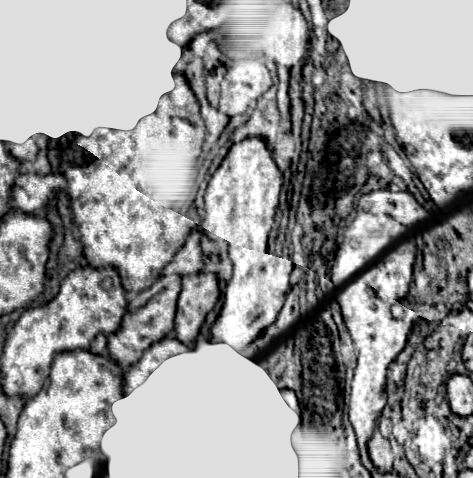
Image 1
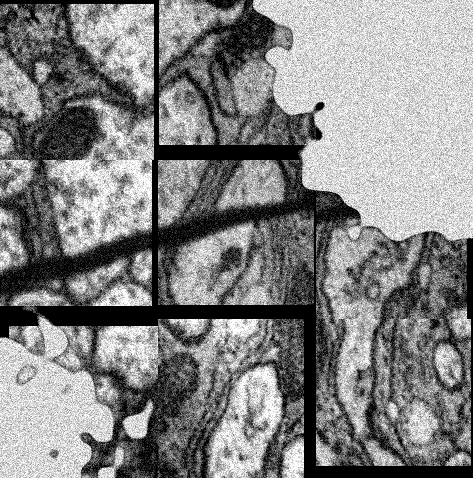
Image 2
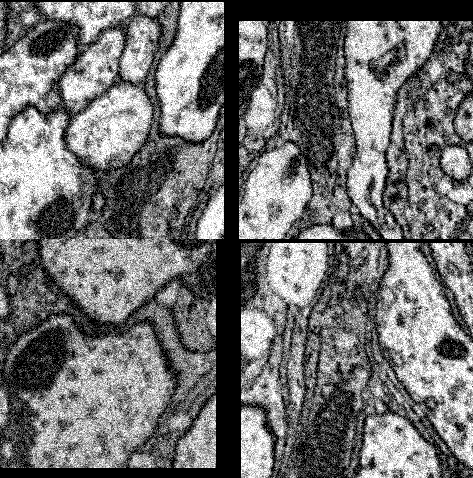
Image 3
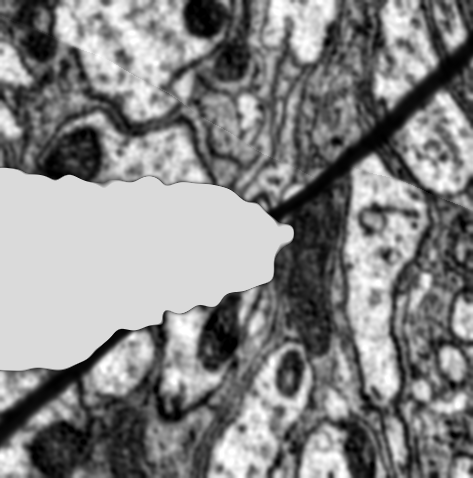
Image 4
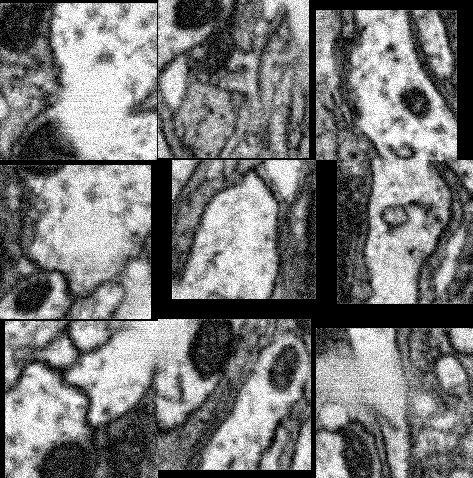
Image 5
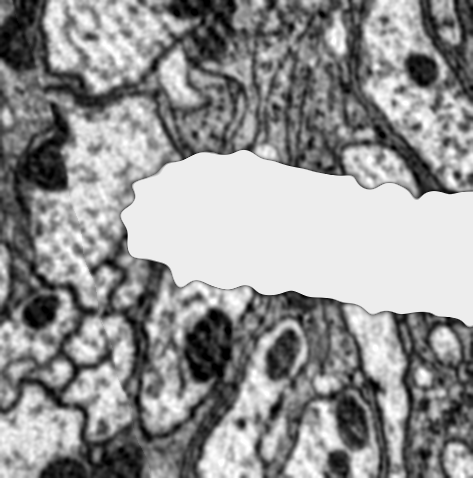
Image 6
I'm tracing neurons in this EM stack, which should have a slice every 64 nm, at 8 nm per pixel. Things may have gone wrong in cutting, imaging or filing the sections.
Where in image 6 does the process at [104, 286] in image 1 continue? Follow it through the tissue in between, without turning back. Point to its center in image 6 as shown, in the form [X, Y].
[49, 315]

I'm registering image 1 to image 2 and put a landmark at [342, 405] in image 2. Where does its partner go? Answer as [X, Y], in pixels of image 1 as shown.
[355, 430]

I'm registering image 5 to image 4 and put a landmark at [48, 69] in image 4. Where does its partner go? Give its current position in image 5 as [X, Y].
[24, 55]

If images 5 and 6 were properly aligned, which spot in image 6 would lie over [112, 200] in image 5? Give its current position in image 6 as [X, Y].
[114, 178]

